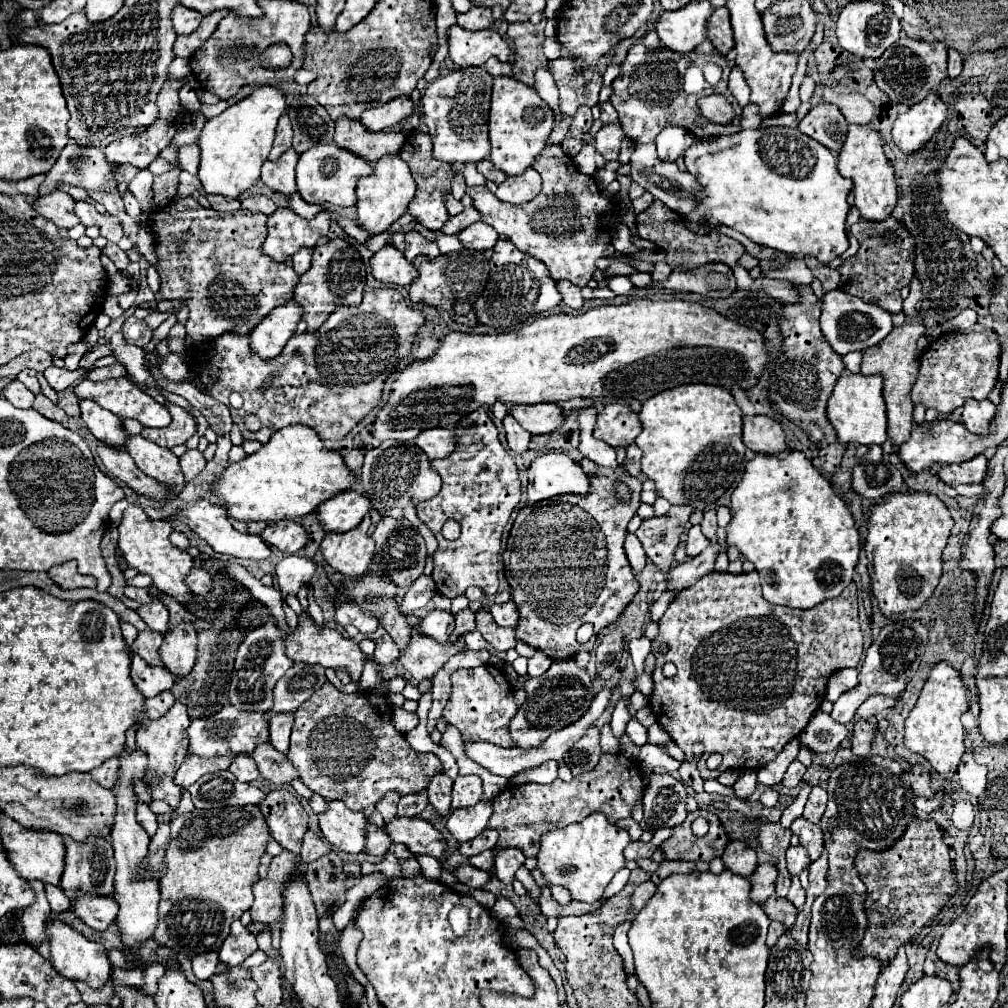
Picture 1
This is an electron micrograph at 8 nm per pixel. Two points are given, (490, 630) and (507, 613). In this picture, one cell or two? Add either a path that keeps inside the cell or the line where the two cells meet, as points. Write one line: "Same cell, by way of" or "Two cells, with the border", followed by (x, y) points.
Two cells, with the border (489, 609), (491, 615), (493, 616), (493, 619), (497, 622), (497, 625), (500, 625), (501, 627), (516, 628)

